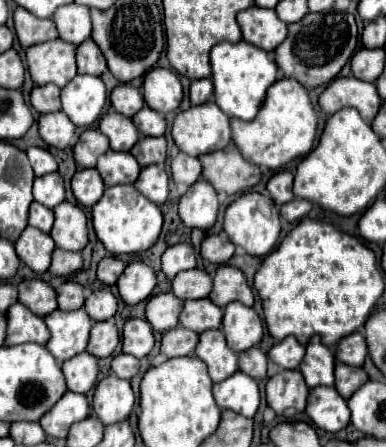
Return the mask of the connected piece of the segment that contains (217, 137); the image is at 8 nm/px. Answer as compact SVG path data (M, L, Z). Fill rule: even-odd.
M210 100L178 112L172 124L172 138L180 152L200 156L222 150L230 144L230 118Z

